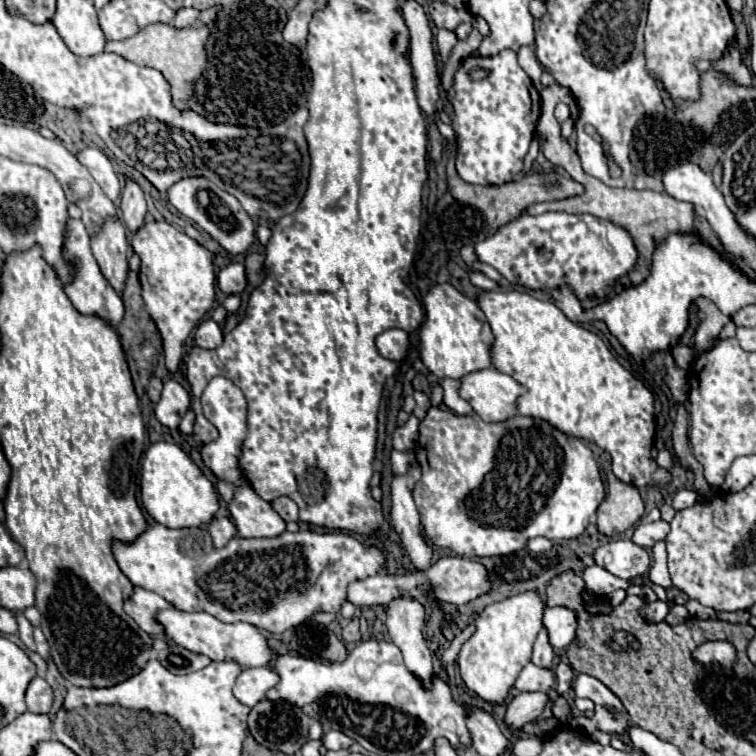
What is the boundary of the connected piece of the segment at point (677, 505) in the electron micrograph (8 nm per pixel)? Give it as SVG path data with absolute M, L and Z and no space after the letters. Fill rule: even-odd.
M682 489L682 491L678 491L678 493L674 495L672 507L674 507L676 511L680 511L680 509L686 509L686 507L692 507L696 501L698 501L698 493L696 493L696 491L692 491L692 489Z

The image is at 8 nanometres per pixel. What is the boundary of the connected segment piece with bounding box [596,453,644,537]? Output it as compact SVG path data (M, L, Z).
M602 453L598 459L606 477L606 497L598 507L596 527L602 535L618 535L634 527L644 515L644 501L634 485L622 483L610 469L610 455Z

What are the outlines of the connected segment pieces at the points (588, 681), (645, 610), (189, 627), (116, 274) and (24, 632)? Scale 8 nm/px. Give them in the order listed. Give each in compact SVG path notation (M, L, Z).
M576 675L572 689L576 697L586 697L594 703L592 723L598 731L608 735L624 735L630 727L630 715L622 701L596 677L592 675Z
M654 601L654 603L644 603L642 605L642 617L646 619L646 621L652 621L652 623L658 623L658 621L662 621L664 617L666 617L666 613L668 613L668 605L664 603L664 601Z
M160 611L158 621L166 627L166 635L188 651L208 655L212 661L236 661L240 667L266 667L274 659L266 637L248 623L222 623L208 613L186 611Z
M116 217L106 219L100 235L92 239L92 253L100 265L100 271L118 295L124 291L128 277L128 247L124 225Z
M16 613L16 615L18 615L18 635L20 635L20 639L24 641L24 645L30 651L36 651L36 643L32 639L32 625L28 623L28 619L22 613Z

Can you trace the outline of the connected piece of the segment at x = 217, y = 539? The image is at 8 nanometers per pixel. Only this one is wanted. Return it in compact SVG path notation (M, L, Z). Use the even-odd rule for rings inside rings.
M214 517L208 525L214 547L224 547L232 537L236 537L236 527L228 517Z

